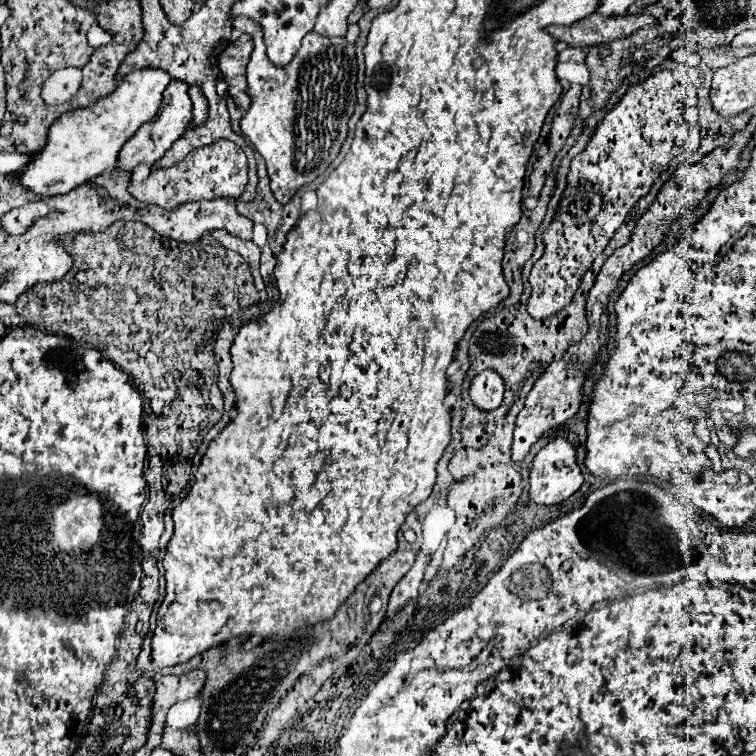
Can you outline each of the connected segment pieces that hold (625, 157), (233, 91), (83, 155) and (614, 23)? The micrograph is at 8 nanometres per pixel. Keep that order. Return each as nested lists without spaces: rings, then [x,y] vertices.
[[[666,69],[644,79],[642,83],[632,83],[628,87],[626,95],[596,125],[586,149],[570,161],[570,169],[566,175],[566,189],[562,193],[558,211],[552,223],[542,233],[544,255],[534,263],[528,277],[532,285],[532,295],[528,299],[526,309],[534,319],[548,319],[572,301],[576,289],[580,287],[582,275],[592,267],[596,255],[600,255],[606,249],[610,237],[622,225],[624,217],[630,213],[634,203],[650,191],[660,173],[666,171],[668,165],[678,155],[682,155],[684,151],[688,153],[696,151],[698,145],[700,145],[698,97],[686,73],[676,69]]]
[[[240,35],[238,41],[232,41],[218,55],[218,69],[222,79],[228,83],[228,93],[240,109],[250,107],[250,97],[246,93],[246,65],[250,61],[250,53],[254,49],[254,41],[248,35]]]
[[[136,69],[128,73],[108,97],[102,97],[90,107],[64,113],[50,127],[46,147],[18,173],[20,183],[38,195],[52,197],[68,193],[104,171],[116,169],[122,145],[140,129],[140,125],[158,113],[168,83],[170,77],[162,69]]]
[[[592,13],[572,25],[550,25],[544,29],[554,39],[564,41],[570,47],[590,47],[600,43],[610,43],[622,35],[630,35],[644,25],[654,25],[656,19],[648,15],[624,15],[624,17],[604,17]]]

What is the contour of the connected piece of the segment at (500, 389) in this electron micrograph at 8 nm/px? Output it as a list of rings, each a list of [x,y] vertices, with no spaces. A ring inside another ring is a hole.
[[[482,371],[470,383],[470,399],[480,411],[494,411],[504,397],[504,381],[496,371]]]

